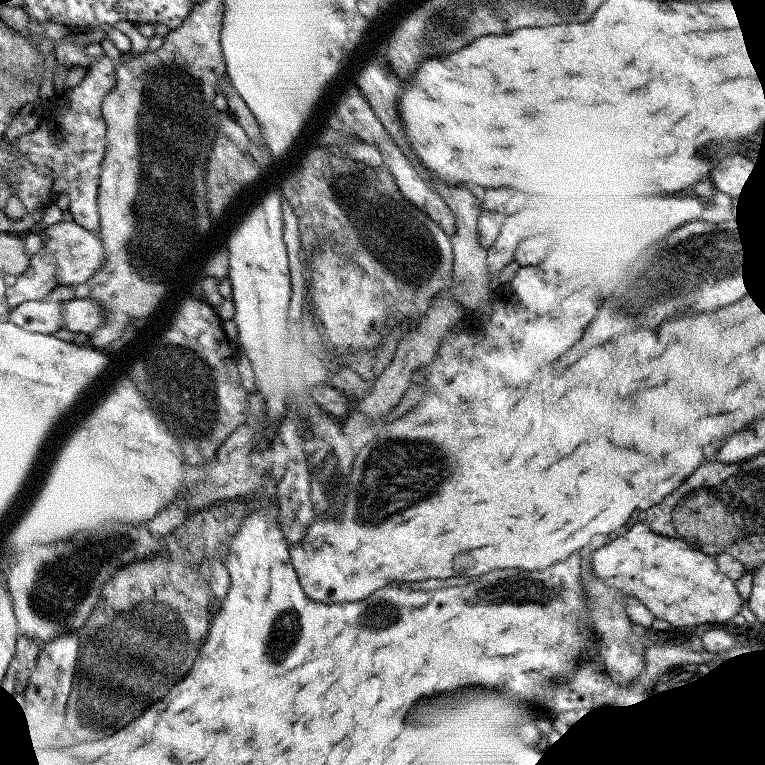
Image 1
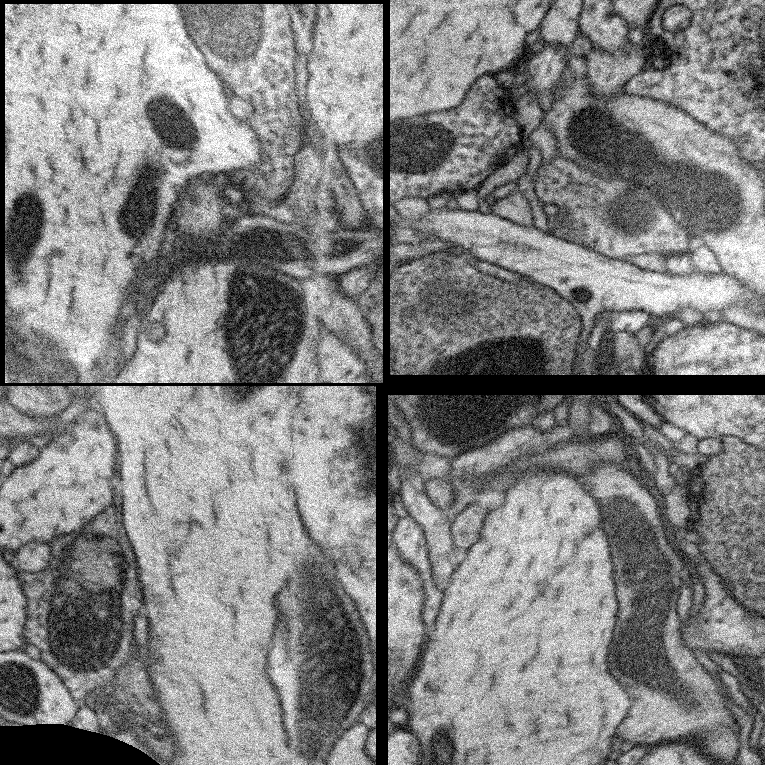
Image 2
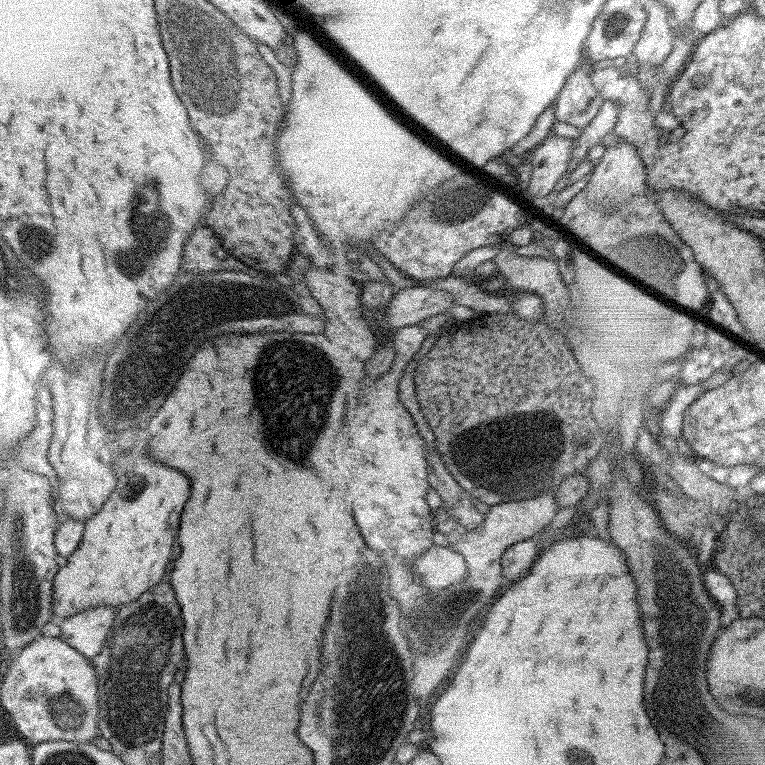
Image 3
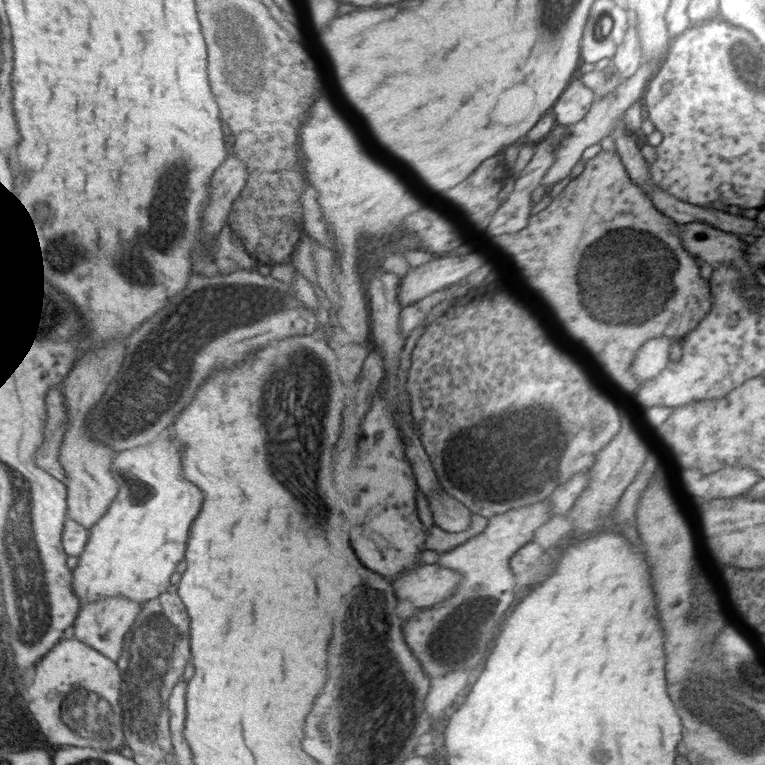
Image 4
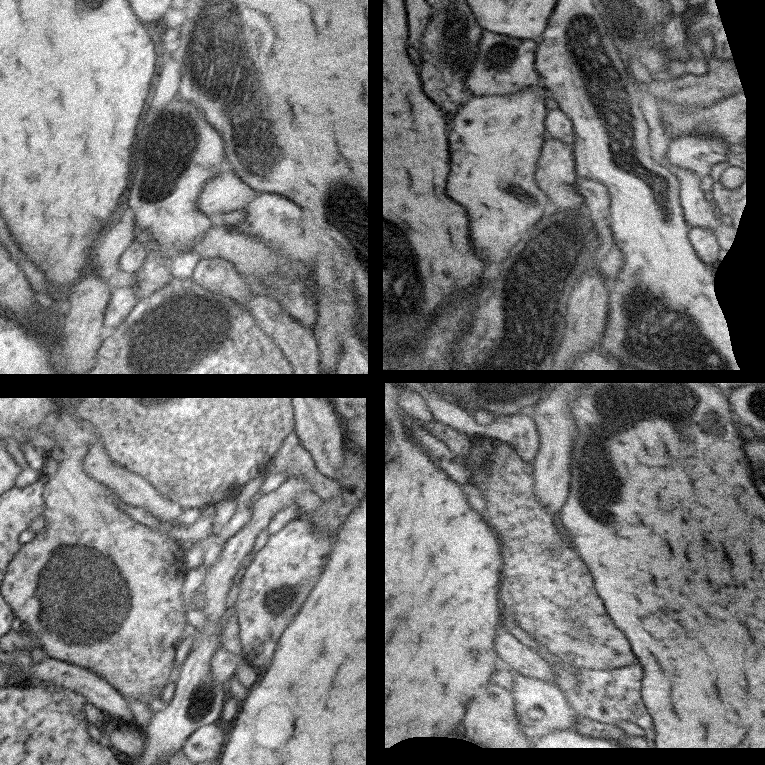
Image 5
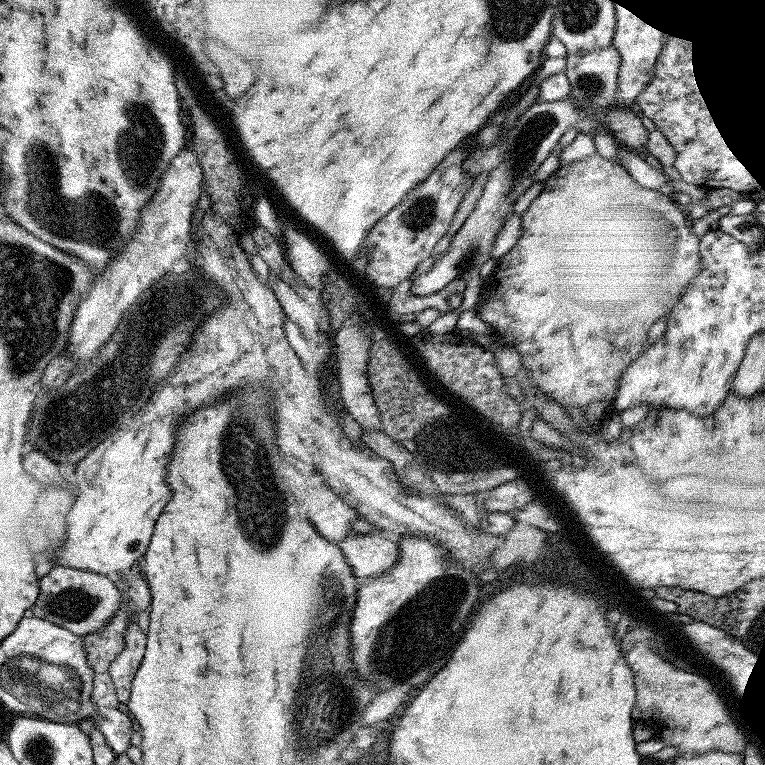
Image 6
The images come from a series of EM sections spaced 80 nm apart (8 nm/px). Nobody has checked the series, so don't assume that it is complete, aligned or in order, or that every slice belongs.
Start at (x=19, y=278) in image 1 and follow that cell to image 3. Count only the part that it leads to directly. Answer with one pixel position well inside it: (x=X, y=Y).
(x=635, y=124)

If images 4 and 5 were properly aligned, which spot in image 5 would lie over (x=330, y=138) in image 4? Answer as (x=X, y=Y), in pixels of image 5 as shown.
(x=467, y=559)

